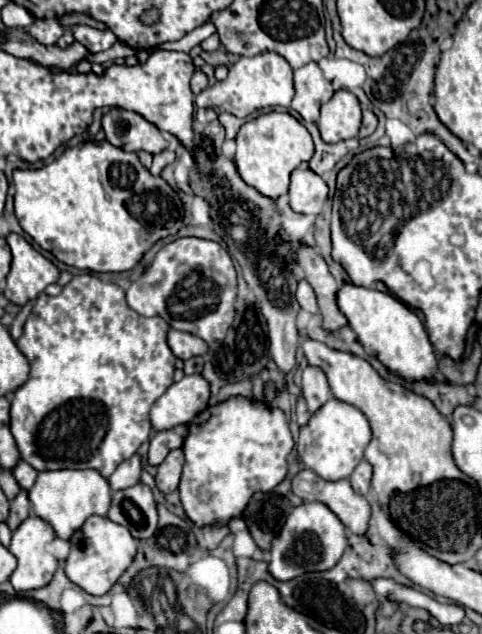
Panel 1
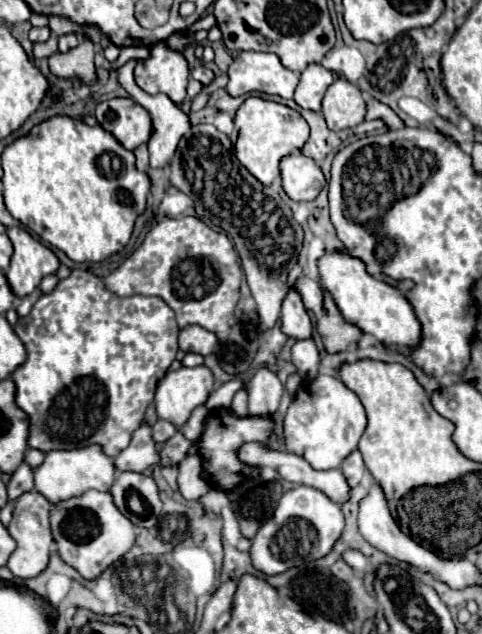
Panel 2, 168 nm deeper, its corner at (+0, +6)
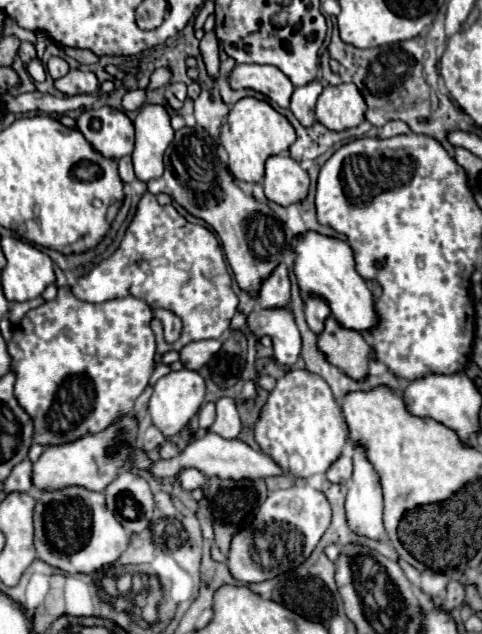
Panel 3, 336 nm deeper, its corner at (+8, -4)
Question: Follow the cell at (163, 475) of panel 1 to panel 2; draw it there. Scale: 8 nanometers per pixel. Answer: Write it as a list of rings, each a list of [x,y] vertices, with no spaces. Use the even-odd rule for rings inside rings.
[[[178,430],[170,440],[164,442],[164,448],[160,452],[160,456],[162,456],[160,466],[174,466],[174,464],[178,464],[182,458],[186,458],[188,448],[190,448],[190,440],[186,440],[182,436],[182,432]]]

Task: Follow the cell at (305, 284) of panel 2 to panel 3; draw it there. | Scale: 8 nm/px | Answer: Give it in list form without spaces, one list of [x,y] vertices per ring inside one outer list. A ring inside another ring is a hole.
[[[310,296],[306,298],[304,302],[304,314],[306,314],[306,322],[310,326],[312,332],[320,334],[322,328],[324,328],[324,320],[330,316],[328,312],[328,304],[316,296]]]

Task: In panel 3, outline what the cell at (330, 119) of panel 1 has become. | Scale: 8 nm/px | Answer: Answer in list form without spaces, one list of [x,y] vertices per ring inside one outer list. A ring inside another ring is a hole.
[[[354,84],[326,86],[316,102],[316,118],[328,130],[340,132],[364,120],[364,98]]]

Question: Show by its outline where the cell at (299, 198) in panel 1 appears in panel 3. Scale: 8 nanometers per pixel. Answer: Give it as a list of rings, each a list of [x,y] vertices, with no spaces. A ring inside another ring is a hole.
[[[270,156],[266,162],[264,194],[268,200],[290,206],[308,196],[310,178],[290,156]]]

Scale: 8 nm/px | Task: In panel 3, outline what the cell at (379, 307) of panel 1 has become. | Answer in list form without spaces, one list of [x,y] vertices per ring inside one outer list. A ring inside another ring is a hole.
[[[306,232],[304,236],[298,238],[296,252],[298,252],[298,258],[294,262],[294,274],[304,294],[322,298],[330,306],[332,316],[342,328],[364,332],[378,326],[380,316],[376,312],[374,296],[368,290],[364,278],[356,272],[352,248],[346,242],[320,236],[316,232]]]

